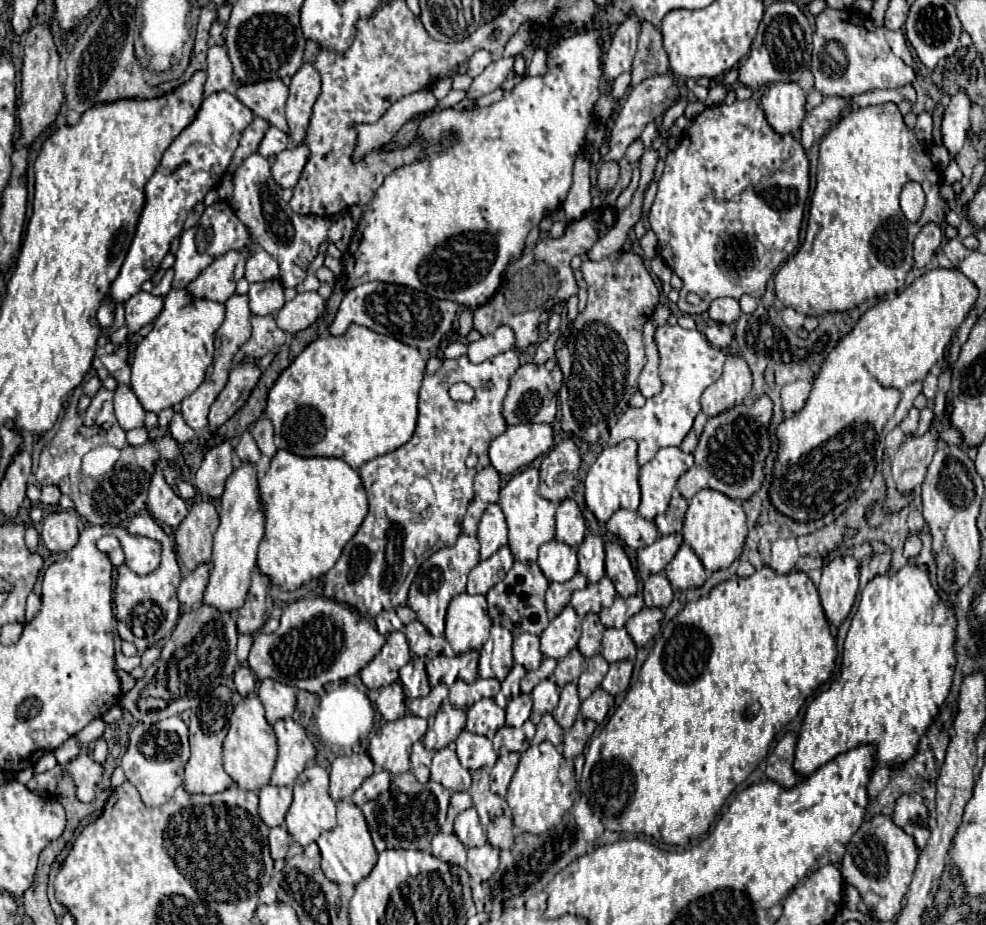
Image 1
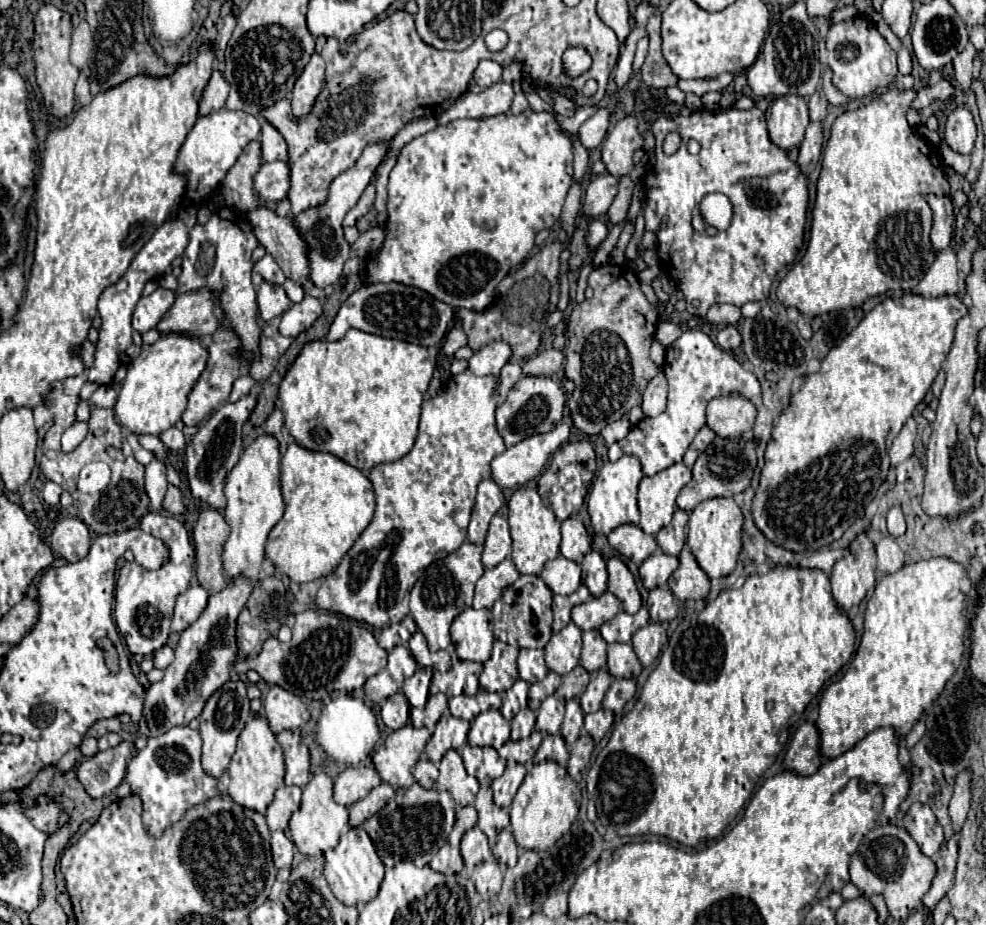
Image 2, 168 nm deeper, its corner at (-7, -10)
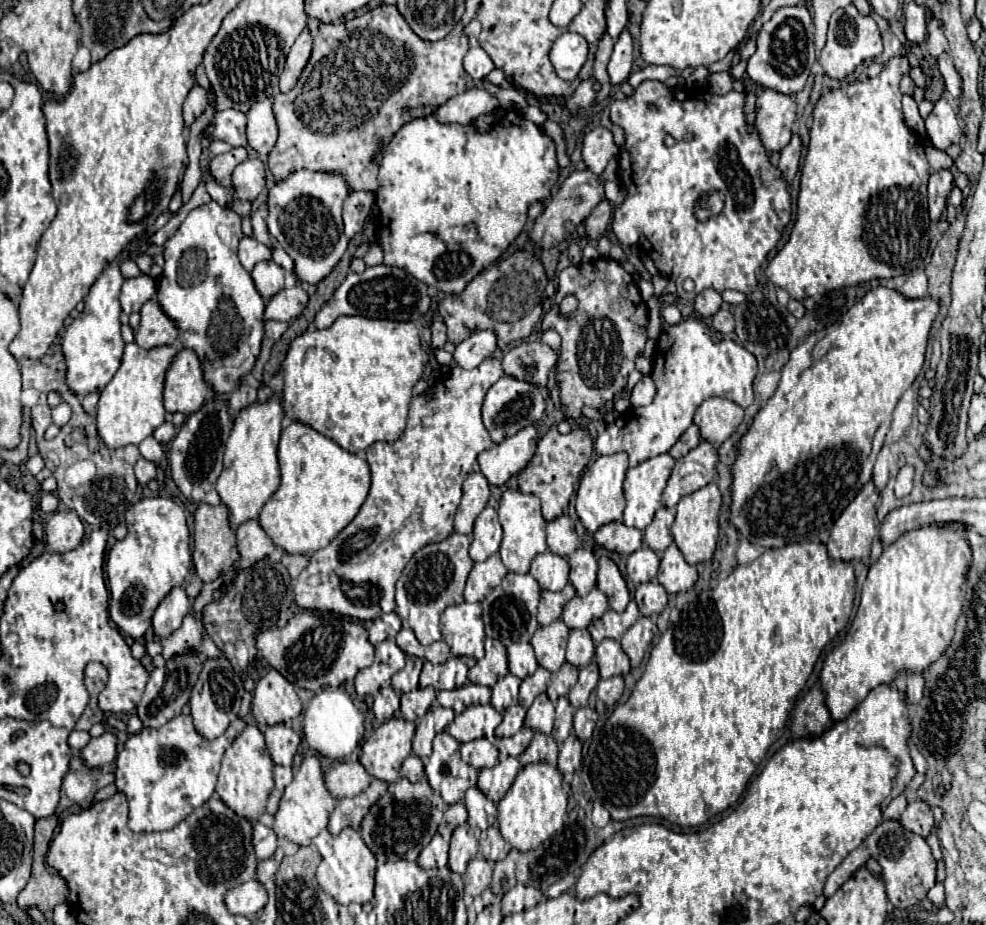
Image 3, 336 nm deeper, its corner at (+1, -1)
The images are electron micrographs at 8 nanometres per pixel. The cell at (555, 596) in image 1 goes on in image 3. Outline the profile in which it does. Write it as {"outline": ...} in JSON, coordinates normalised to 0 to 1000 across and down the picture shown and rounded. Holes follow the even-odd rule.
{"outline":[[[575,630],[565,641],[551,639],[549,641],[549,650],[547,650],[547,658],[545,658],[545,671],[547,671],[547,676],[557,676],[557,674],[565,671],[569,667],[569,661],[571,661],[573,652],[577,648],[581,648],[581,645],[583,645],[583,635],[579,630]]]}

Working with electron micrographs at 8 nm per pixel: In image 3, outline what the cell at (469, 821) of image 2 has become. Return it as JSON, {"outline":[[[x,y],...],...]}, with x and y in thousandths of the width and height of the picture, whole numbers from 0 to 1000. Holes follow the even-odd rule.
{"outline":[[[466,866],[466,868],[457,870],[457,872],[451,877],[451,883],[449,883],[447,892],[445,892],[445,901],[447,901],[447,905],[449,905],[449,907],[455,907],[457,901],[459,901],[459,896],[466,894],[466,892],[472,892],[472,888],[474,888],[474,875],[472,875],[472,868]]]}

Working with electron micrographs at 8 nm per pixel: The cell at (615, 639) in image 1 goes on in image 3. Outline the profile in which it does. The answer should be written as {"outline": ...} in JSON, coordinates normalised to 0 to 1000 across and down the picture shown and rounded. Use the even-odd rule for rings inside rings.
{"outline":[[[612,691],[603,702],[603,715],[608,719],[610,734],[618,734],[624,730],[632,732],[638,728],[638,710],[630,702],[628,693]]]}

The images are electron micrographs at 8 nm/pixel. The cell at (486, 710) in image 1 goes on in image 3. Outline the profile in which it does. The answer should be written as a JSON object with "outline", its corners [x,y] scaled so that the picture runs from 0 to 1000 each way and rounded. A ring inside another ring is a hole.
{"outline":[[[480,762],[461,775],[459,782],[453,786],[453,790],[466,803],[474,803],[486,797],[498,799],[506,782],[508,782],[508,771],[504,771],[498,762]]]}

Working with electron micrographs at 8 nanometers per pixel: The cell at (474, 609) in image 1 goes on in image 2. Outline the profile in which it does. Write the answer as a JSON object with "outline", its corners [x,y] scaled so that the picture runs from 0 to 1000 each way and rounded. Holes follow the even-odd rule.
{"outline":[[[474,657],[470,659],[457,675],[457,694],[461,696],[463,709],[468,714],[478,714],[478,716],[494,716],[498,709],[498,698],[500,698],[500,679],[496,672],[496,659],[482,659],[482,657]]]}

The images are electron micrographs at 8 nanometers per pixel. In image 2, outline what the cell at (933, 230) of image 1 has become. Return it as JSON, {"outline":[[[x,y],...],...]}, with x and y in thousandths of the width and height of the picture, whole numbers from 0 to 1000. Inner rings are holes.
{"outline":[[[946,210],[938,211],[938,215],[946,227],[946,249],[944,249],[944,264],[946,272],[956,272],[965,266],[967,257],[967,221],[962,212],[952,214]]]}

